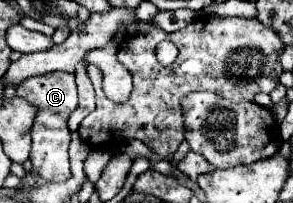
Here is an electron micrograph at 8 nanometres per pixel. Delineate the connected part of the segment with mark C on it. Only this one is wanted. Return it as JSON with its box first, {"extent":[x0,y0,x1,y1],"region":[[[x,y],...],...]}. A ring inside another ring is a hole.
{"extent":[16,72,78,182],"region":[[[52,72],[52,74],[28,78],[28,82],[22,82],[16,88],[16,96],[22,100],[28,100],[36,108],[36,118],[34,118],[34,124],[30,128],[30,136],[32,136],[30,160],[34,166],[34,174],[48,180],[48,182],[68,180],[72,176],[70,158],[68,158],[68,146],[70,146],[68,118],[78,106],[74,74]]]}

